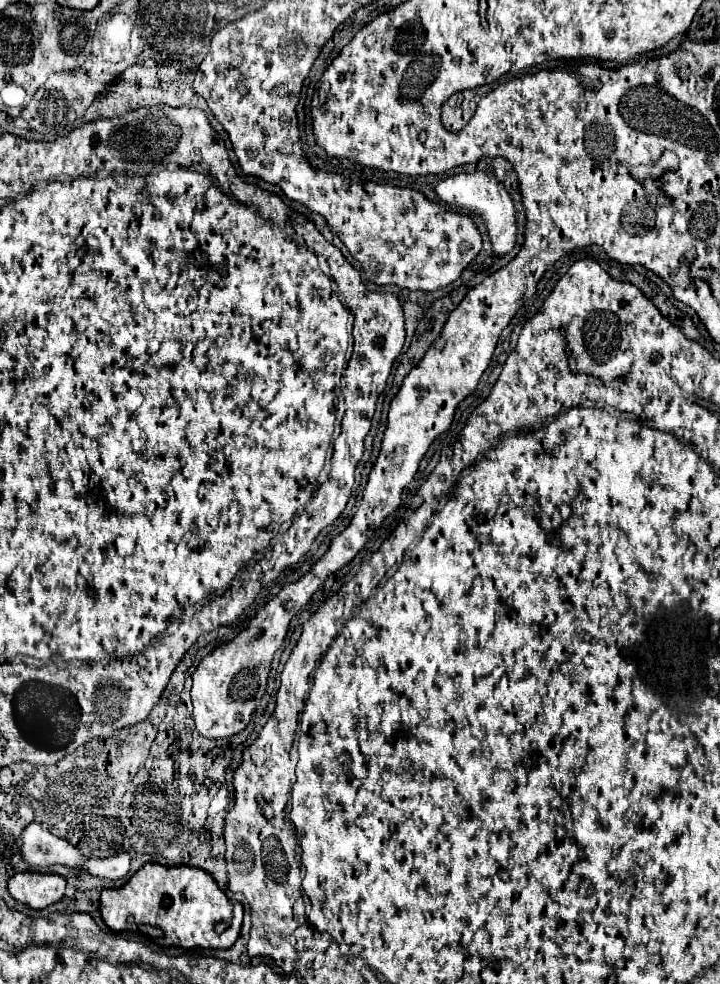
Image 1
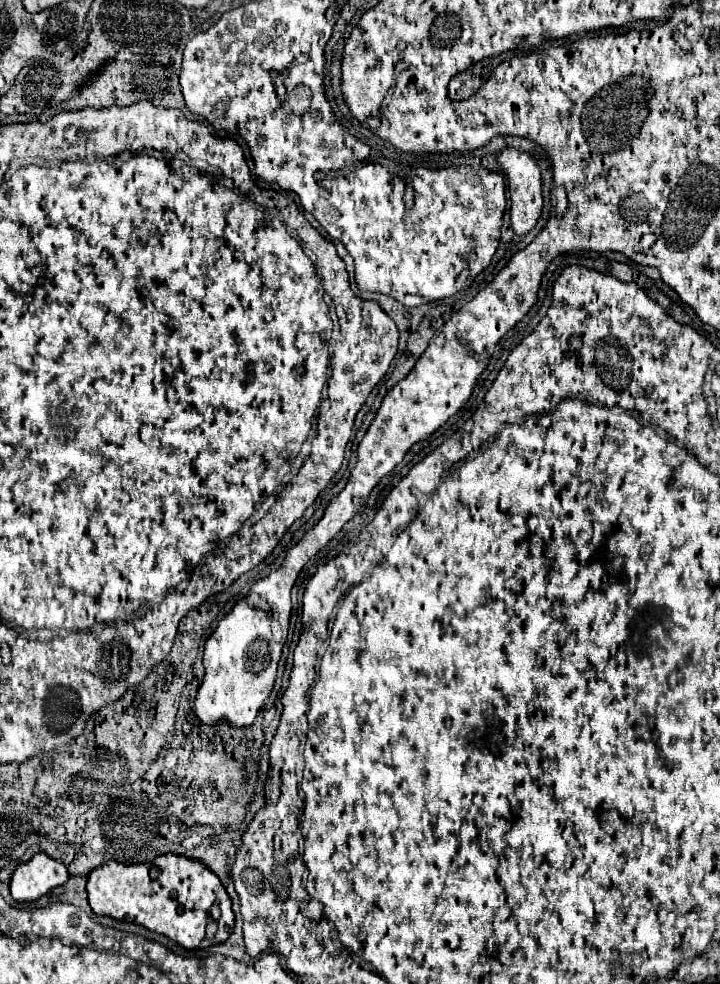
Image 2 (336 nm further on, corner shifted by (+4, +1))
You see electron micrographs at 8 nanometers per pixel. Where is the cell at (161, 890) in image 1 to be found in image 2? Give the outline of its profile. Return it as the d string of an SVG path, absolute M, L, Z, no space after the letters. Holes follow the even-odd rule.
M163 854L163 856L155 858L153 864L127 866L127 864L119 864L119 862L105 862L89 872L87 898L89 898L89 906L95 914L103 914L103 916L117 918L117 920L123 920L125 916L139 918L141 926L171 938L173 942L181 944L187 950L207 948L207 946L225 942L229 938L229 934L233 930L233 922L235 922L233 910L231 910L231 898L227 896L221 880L199 860L191 860L191 858L177 856L177 854ZM211 922L217 924L213 938L207 936L207 926Z

